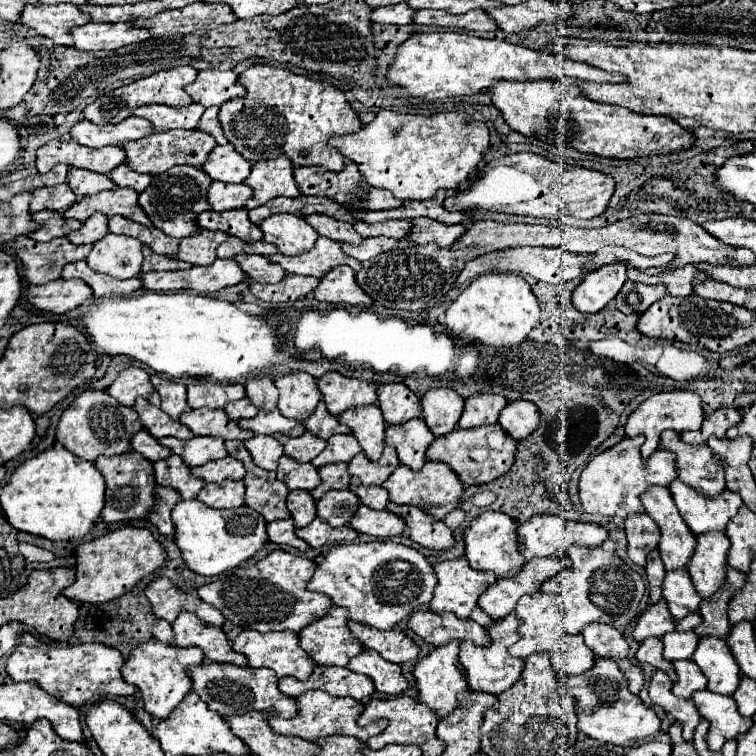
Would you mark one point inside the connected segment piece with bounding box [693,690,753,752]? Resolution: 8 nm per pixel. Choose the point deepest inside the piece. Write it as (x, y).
(721, 711)

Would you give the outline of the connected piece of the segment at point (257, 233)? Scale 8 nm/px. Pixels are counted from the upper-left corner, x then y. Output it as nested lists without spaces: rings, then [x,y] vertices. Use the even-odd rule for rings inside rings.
[[[247,208],[225,210],[225,212],[207,210],[197,216],[197,224],[203,230],[223,230],[229,236],[237,236],[247,242],[257,242],[263,238],[263,232],[257,224],[251,224],[247,212],[249,212]]]

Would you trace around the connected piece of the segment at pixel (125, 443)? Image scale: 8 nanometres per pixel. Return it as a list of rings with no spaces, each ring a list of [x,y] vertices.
[[[85,390],[61,414],[57,426],[57,440],[81,460],[95,462],[97,456],[115,456],[127,452],[131,436],[143,430],[139,416],[133,408],[117,404],[105,390]]]

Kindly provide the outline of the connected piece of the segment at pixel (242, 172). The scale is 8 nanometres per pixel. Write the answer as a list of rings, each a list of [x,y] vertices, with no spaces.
[[[225,144],[225,146],[215,146],[215,150],[203,162],[201,170],[211,180],[239,184],[249,176],[251,164],[241,154],[237,154],[231,144]]]

